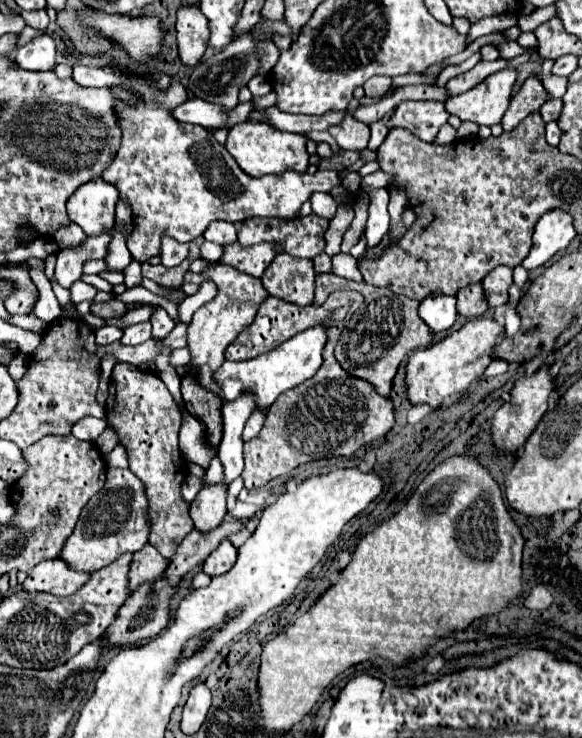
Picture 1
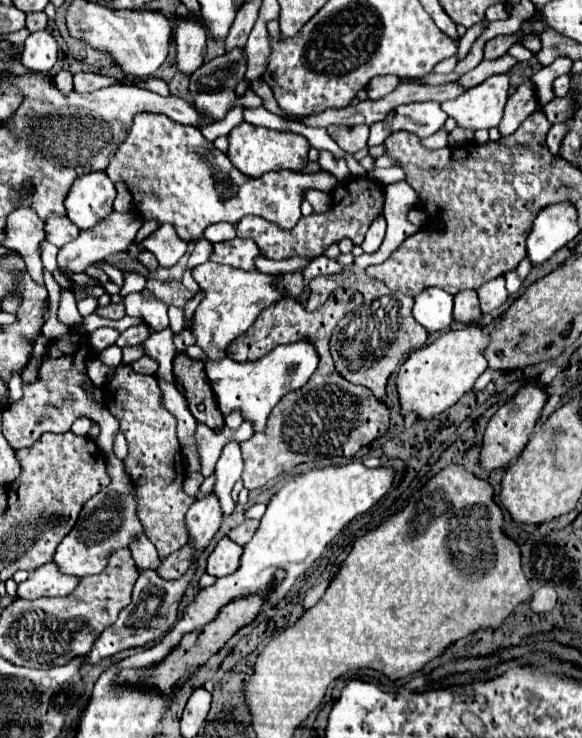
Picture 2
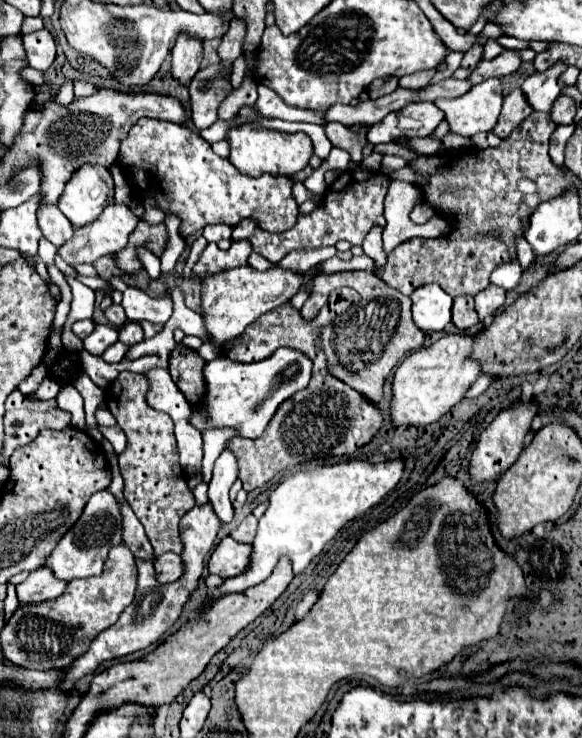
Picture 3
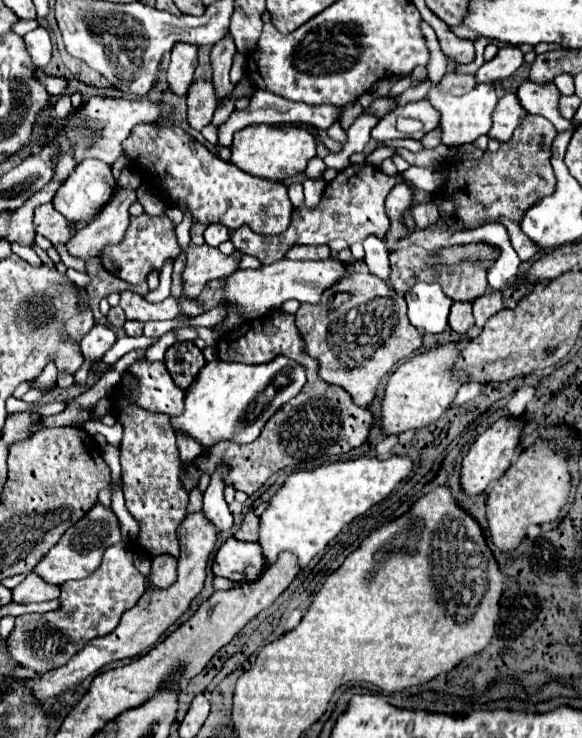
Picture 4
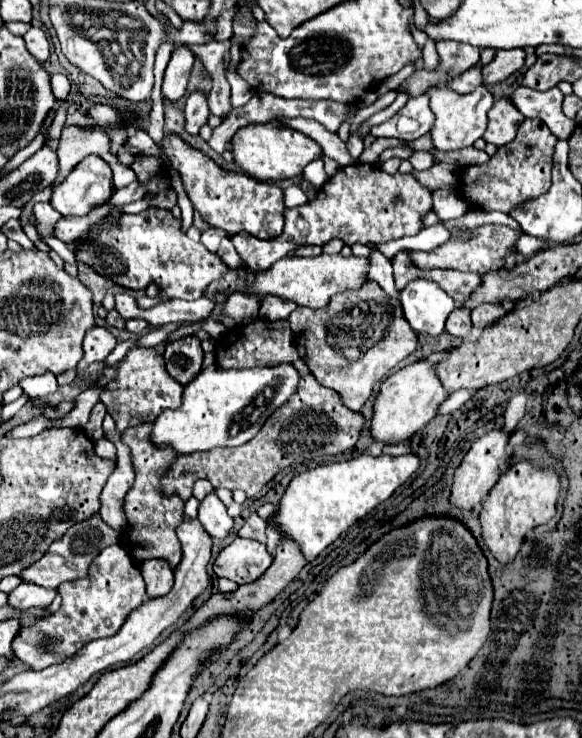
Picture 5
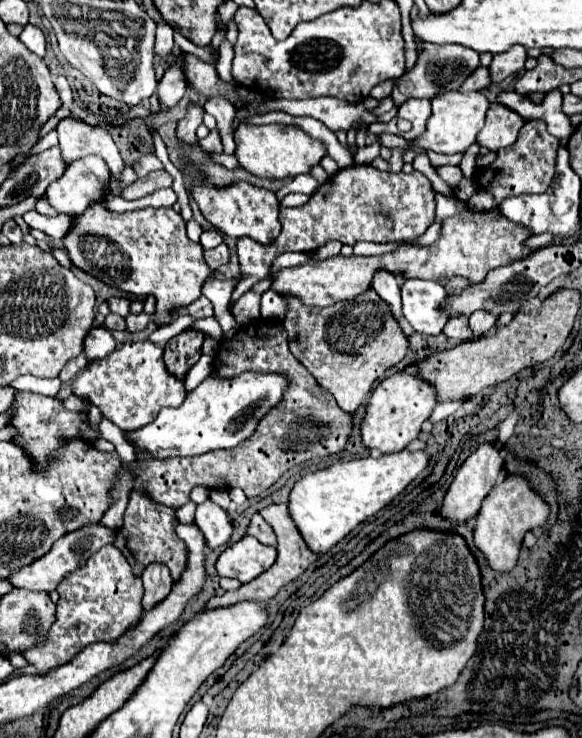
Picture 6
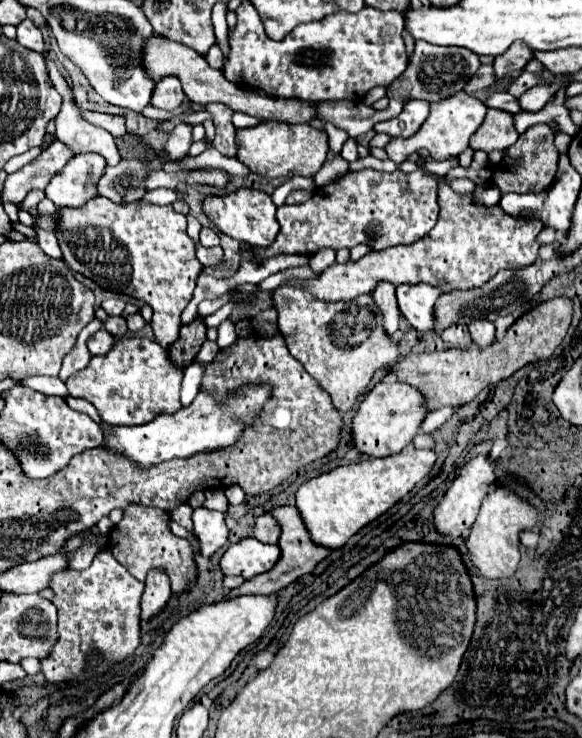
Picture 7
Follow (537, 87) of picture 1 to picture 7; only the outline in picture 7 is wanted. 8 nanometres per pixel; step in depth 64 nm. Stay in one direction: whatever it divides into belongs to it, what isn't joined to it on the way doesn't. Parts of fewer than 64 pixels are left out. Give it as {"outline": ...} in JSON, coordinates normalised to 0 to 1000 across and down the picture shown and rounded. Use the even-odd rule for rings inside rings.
{"outline":[[[842,146],[832,165],[825,168],[825,173],[811,182],[808,201],[811,203],[832,203],[832,206],[869,203],[887,190],[890,190],[890,179],[883,173],[880,154],[873,154],[866,149]]]}

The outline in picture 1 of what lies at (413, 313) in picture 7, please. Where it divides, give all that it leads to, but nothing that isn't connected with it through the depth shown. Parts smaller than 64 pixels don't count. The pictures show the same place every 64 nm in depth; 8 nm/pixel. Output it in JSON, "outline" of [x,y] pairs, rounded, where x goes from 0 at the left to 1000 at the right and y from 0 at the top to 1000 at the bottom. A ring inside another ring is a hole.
{"outline":[[[763,398],[732,401],[718,415],[718,428],[735,439],[742,450],[763,450],[777,444],[784,434],[784,404]]]}

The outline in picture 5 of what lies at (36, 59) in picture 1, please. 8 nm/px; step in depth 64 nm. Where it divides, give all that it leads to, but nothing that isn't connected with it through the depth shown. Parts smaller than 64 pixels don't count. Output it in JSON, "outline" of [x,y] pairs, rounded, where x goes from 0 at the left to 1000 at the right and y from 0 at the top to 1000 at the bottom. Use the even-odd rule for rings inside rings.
{"outline":[[[55,35],[38,51],[41,51],[41,57],[45,57],[48,70],[52,70],[55,76],[62,76],[65,84],[79,84],[79,79],[82,79],[82,73],[86,73],[86,57],[82,57],[76,41]]]}

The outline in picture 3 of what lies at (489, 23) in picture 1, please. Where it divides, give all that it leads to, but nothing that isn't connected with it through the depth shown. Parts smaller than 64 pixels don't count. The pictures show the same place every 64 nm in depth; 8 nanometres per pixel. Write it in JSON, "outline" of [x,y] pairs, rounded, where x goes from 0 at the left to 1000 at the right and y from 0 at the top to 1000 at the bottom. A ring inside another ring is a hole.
{"outline":[[[773,70],[765,80],[765,84],[768,85],[768,93],[749,99],[746,106],[735,111],[735,117],[742,117],[746,111],[754,111],[756,108],[773,106],[777,100],[790,91],[796,77],[797,73],[792,70]]]}

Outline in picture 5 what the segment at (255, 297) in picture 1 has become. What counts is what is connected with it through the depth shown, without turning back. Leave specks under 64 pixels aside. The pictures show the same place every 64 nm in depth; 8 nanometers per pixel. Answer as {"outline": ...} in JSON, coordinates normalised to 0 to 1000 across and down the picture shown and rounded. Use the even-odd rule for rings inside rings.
{"outline":[[[550,344],[540,350],[485,350],[464,366],[440,371],[436,388],[419,390],[419,371],[409,379],[409,396],[433,398],[443,393],[447,407],[457,398],[471,398],[488,407],[502,407],[512,415],[529,417],[557,417],[564,415],[574,398],[588,398],[598,393],[622,390],[632,379],[632,352],[622,347],[588,347],[588,344]]]}

